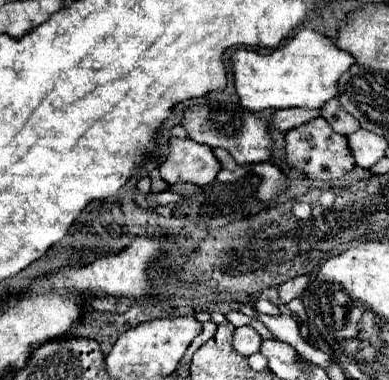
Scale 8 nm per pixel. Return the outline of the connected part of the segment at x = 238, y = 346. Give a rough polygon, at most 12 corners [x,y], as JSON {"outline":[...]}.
{"outline":[[235,327],[233,351],[247,357],[259,351],[261,335],[253,327]]}

